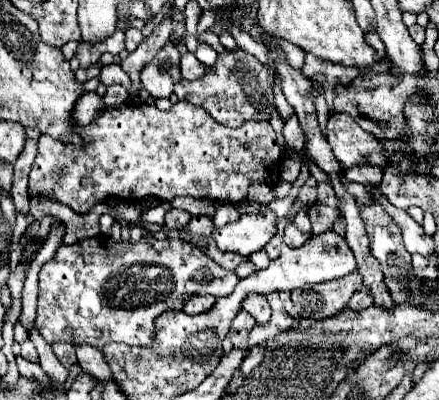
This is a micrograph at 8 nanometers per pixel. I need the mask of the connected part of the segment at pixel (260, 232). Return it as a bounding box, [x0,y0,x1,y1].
[213,213,277,255]

